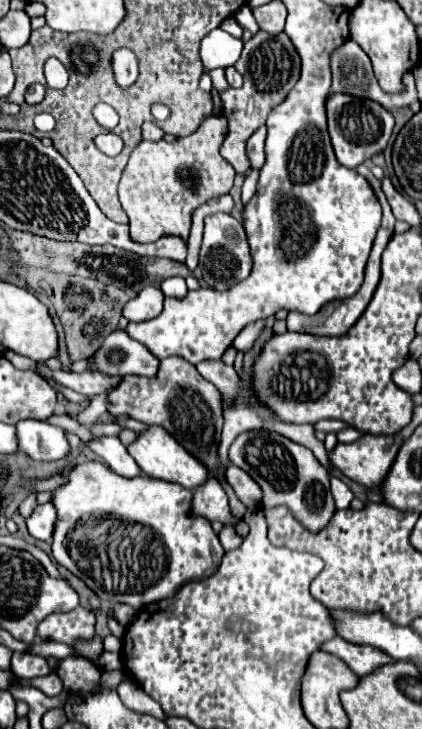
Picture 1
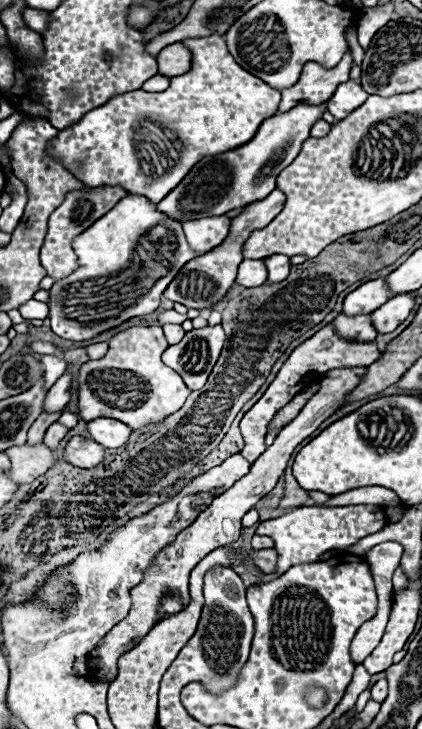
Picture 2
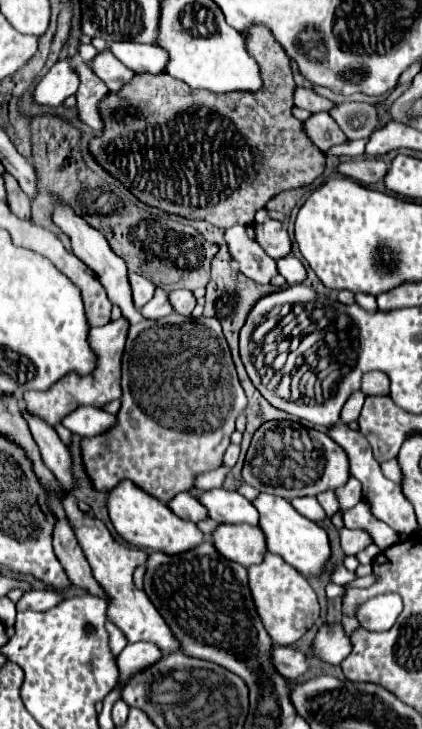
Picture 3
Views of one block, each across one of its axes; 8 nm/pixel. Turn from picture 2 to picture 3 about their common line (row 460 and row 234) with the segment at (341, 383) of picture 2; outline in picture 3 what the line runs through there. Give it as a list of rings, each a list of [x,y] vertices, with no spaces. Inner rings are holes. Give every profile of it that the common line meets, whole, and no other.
[[[268,218],[264,224],[254,224],[254,232],[256,232],[256,242],[262,246],[262,250],[278,260],[290,254],[292,250],[292,242],[288,238],[286,228],[282,226],[282,222]]]

